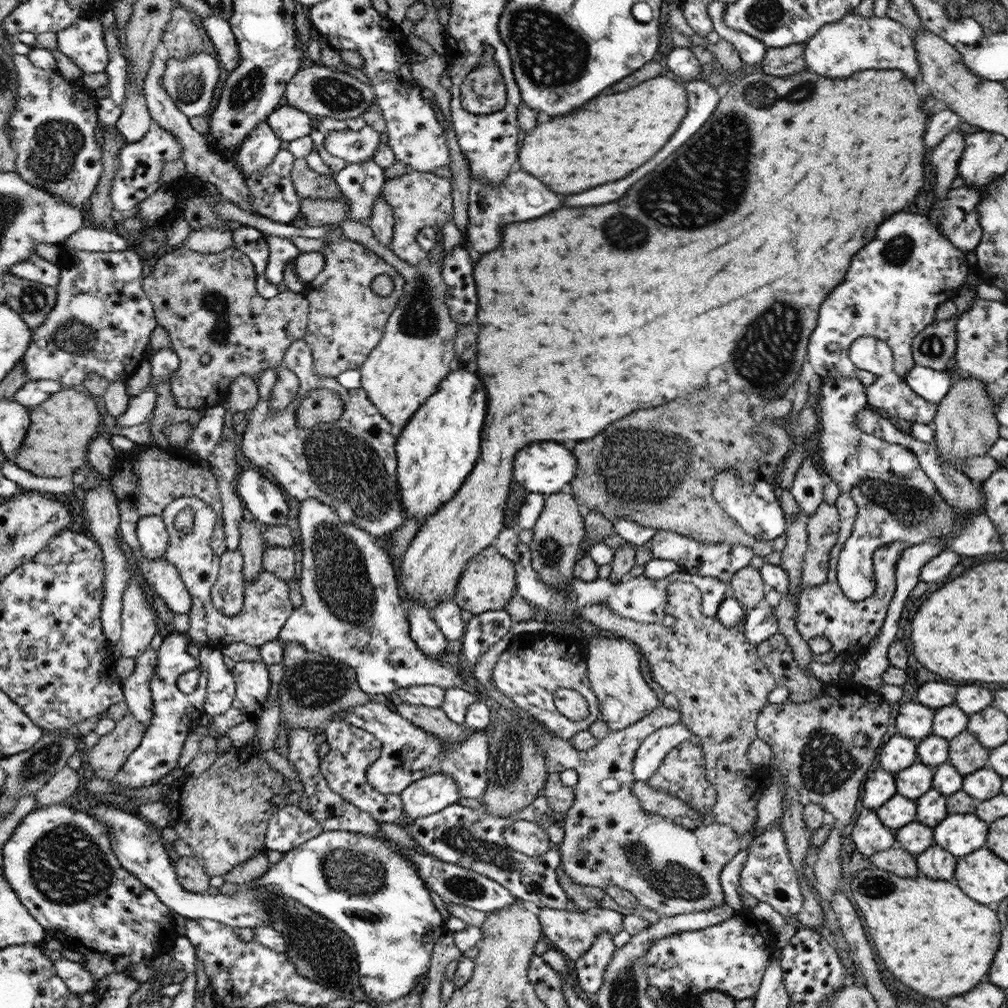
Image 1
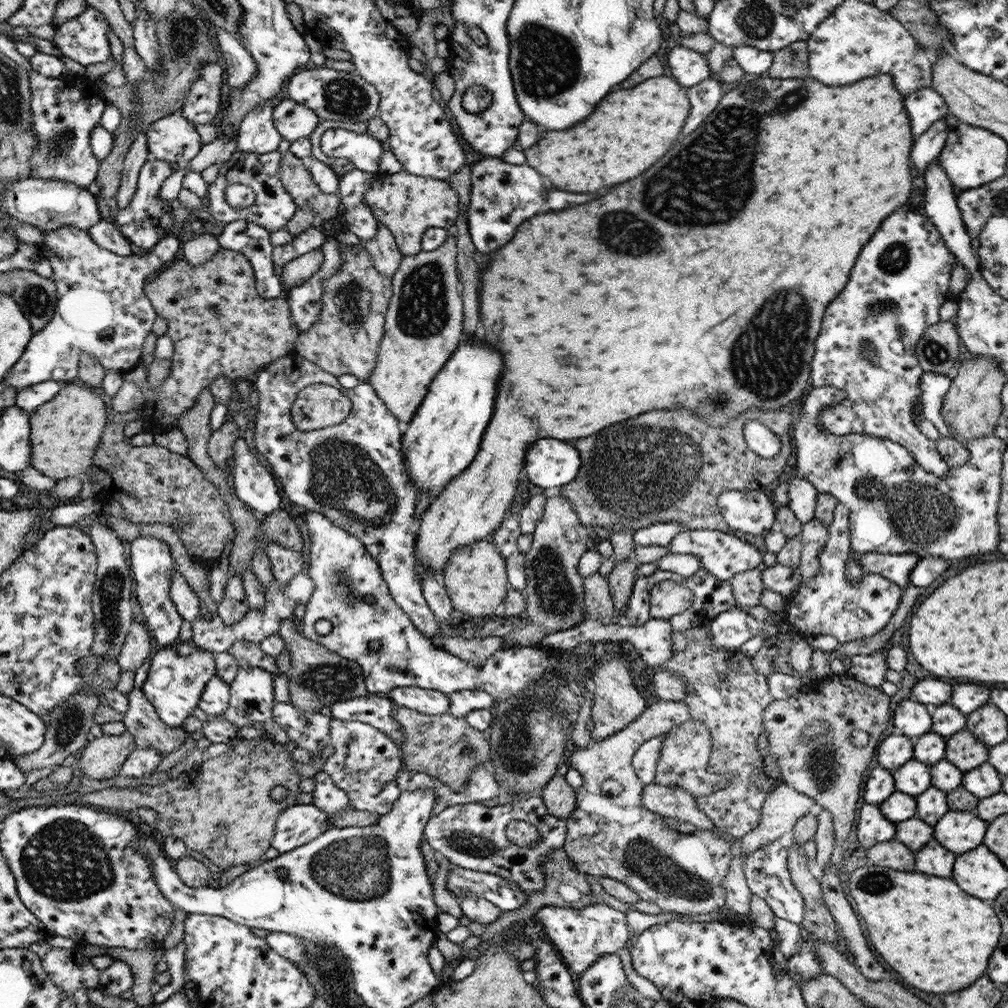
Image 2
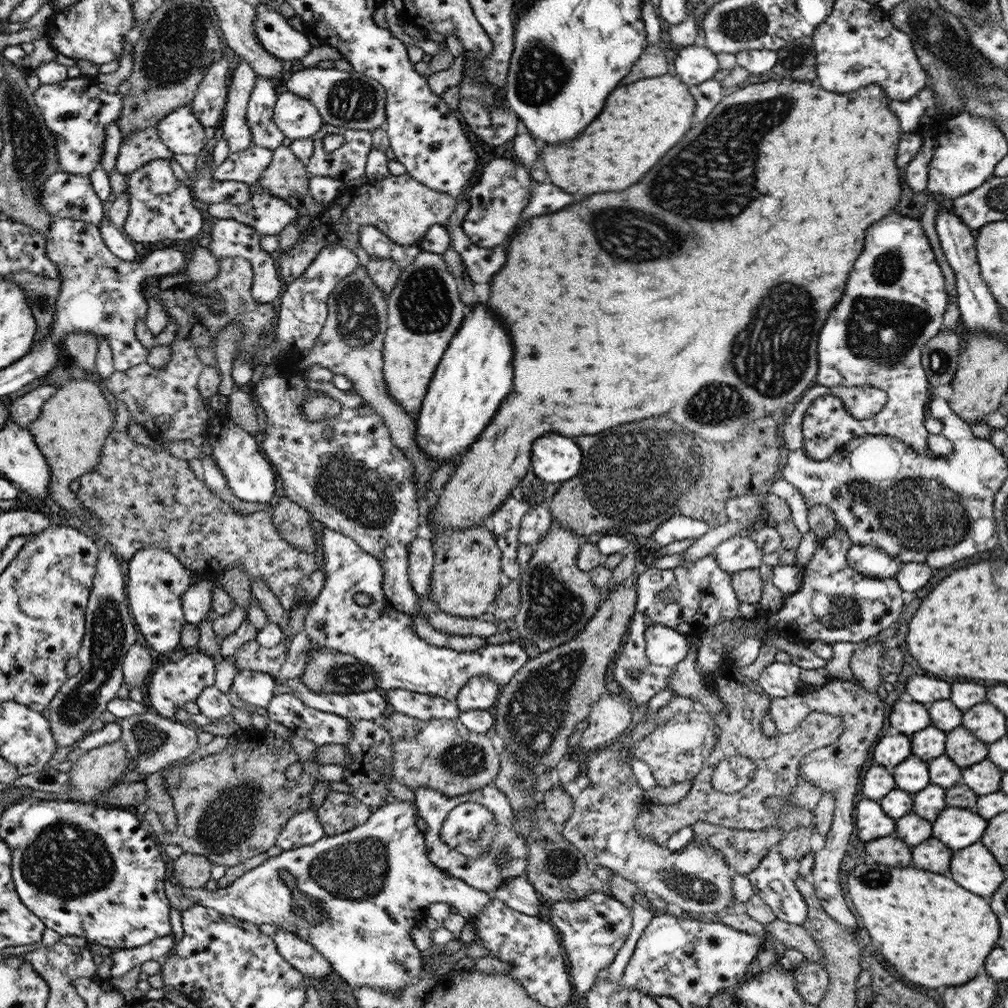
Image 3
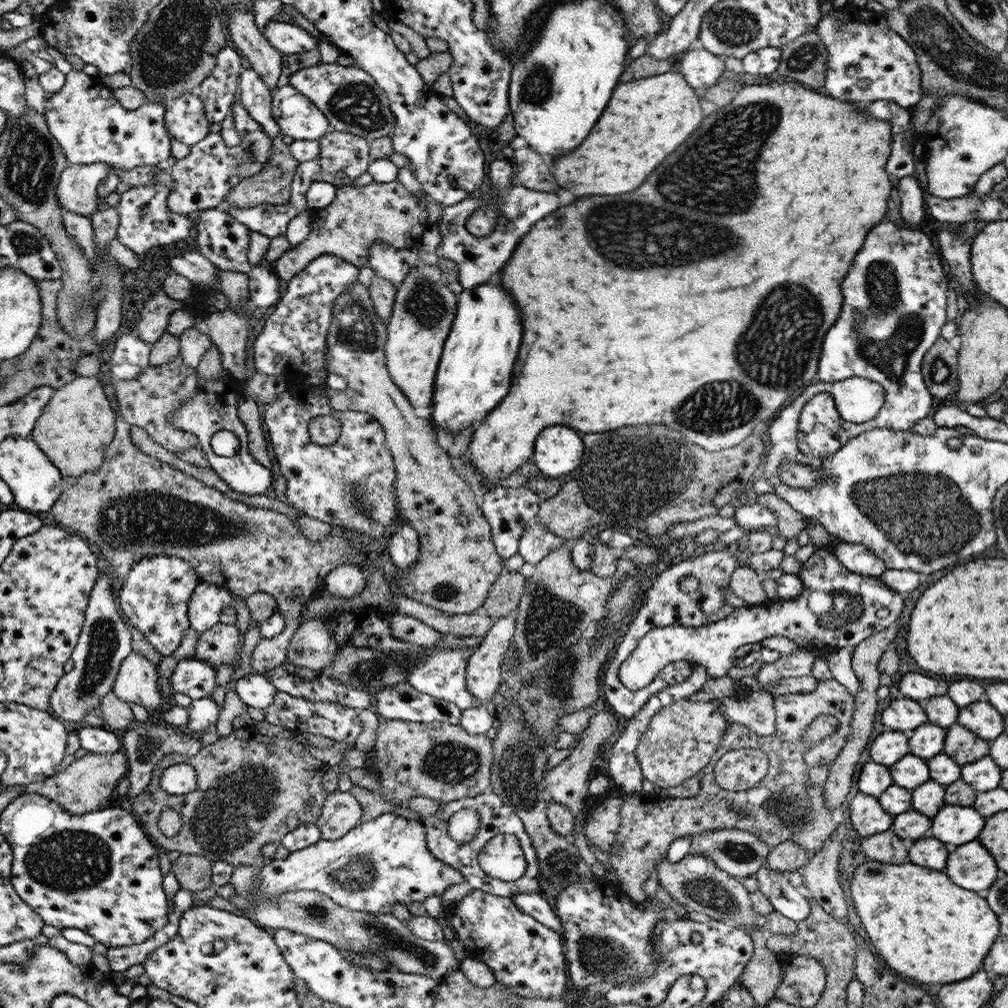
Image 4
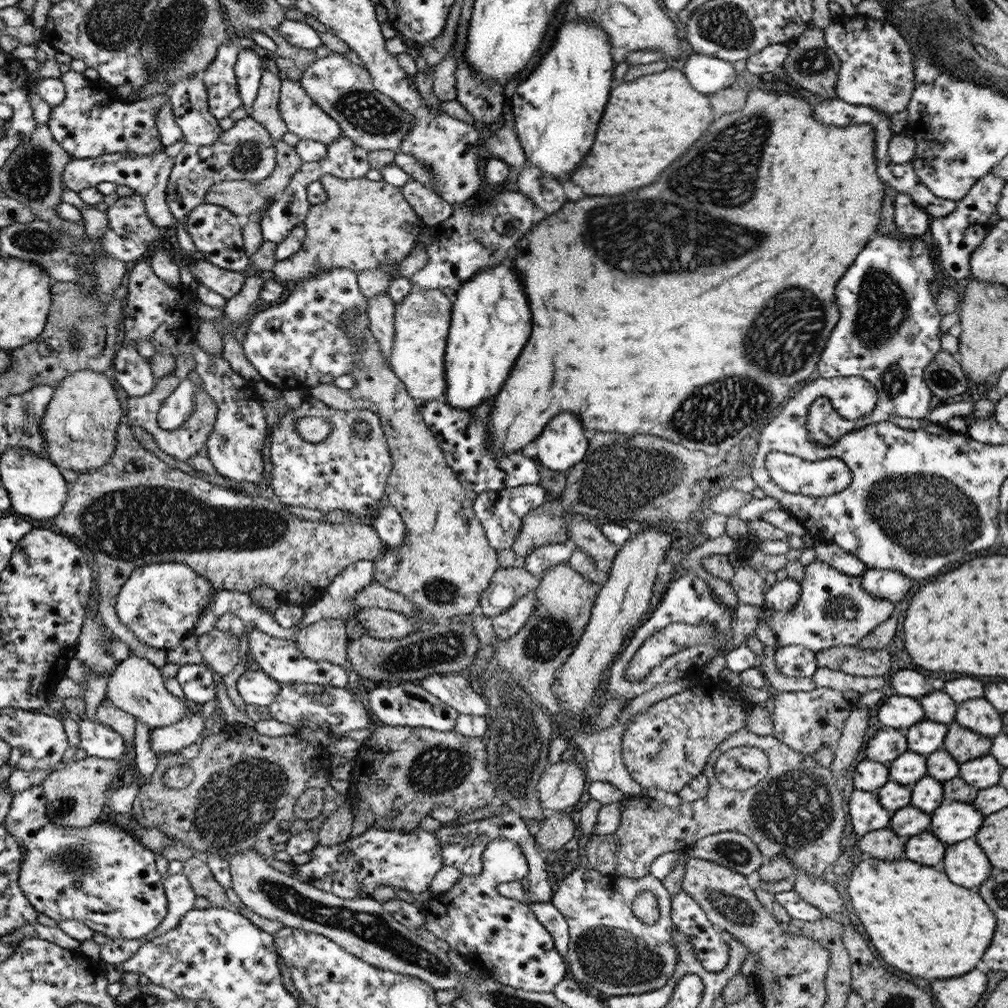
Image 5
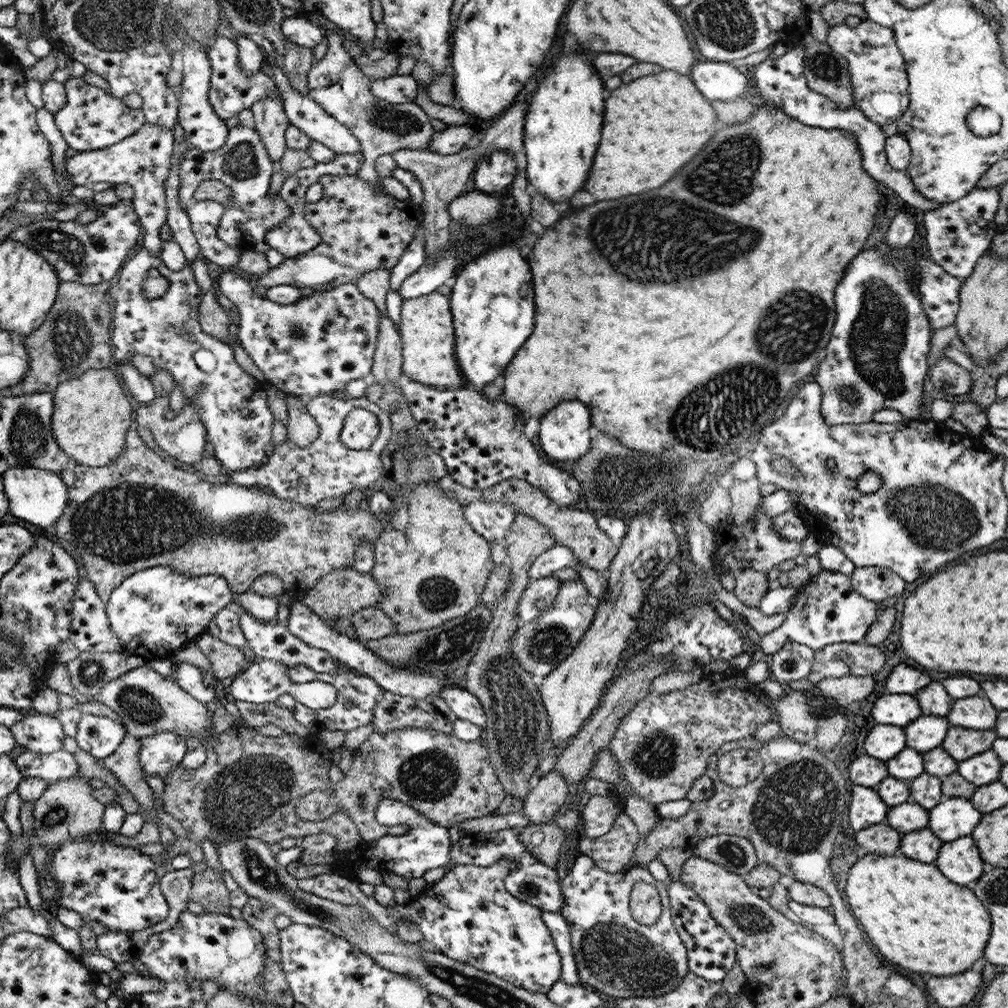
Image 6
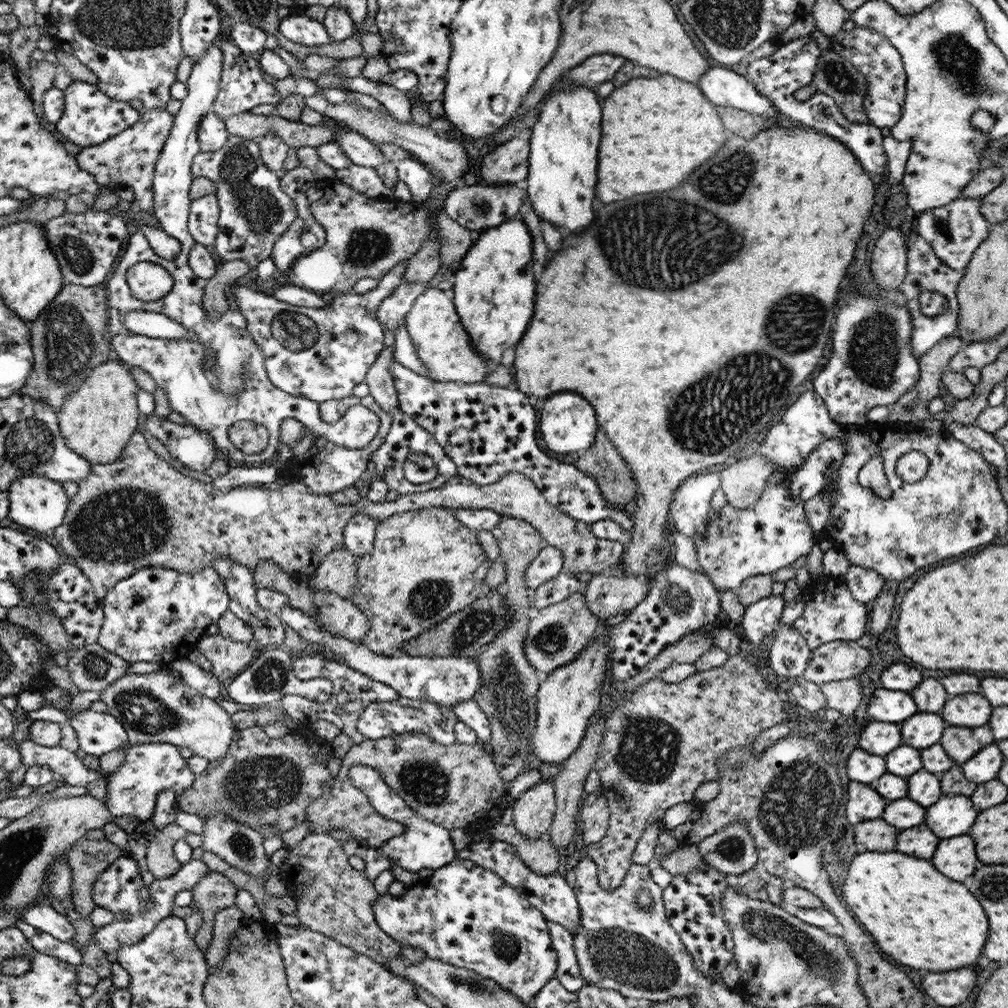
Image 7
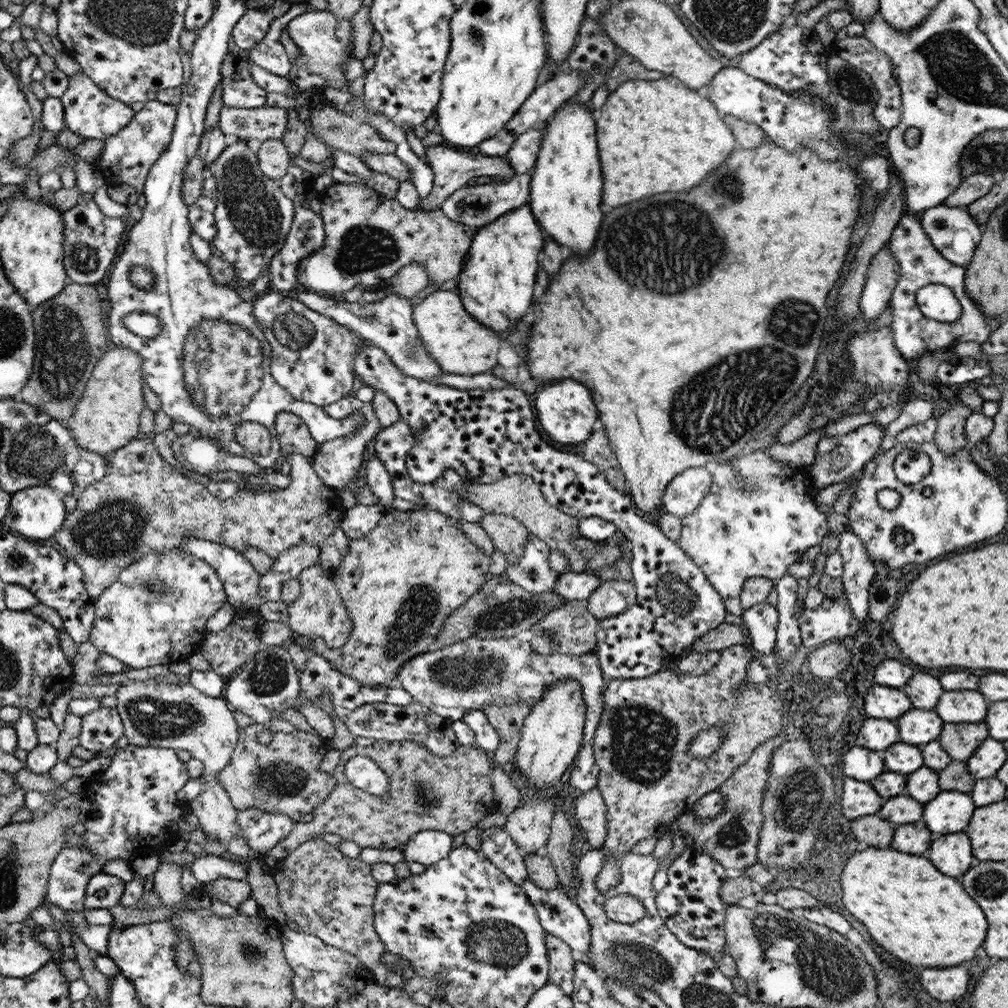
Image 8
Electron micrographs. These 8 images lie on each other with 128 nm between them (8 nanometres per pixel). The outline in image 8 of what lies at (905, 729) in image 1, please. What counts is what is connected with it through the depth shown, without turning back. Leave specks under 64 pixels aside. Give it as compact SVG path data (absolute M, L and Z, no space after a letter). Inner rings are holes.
M874 684L864 698L868 717L894 720L912 708L911 700L902 689Z

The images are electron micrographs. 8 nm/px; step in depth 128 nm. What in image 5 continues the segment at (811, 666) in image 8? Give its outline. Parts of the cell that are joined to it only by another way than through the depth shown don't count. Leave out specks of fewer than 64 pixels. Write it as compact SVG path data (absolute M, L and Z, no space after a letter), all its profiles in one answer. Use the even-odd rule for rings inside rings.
M833 646L815 652L817 668L840 670L852 676L873 677L890 672L892 660L888 650L862 649L858 646Z

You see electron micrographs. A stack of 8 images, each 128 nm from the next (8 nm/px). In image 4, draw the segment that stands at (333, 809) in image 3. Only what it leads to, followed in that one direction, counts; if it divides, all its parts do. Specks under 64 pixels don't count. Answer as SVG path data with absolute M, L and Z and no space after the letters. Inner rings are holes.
M334 791L324 804L323 816L316 826L321 840L340 840L361 823L362 808L349 792Z

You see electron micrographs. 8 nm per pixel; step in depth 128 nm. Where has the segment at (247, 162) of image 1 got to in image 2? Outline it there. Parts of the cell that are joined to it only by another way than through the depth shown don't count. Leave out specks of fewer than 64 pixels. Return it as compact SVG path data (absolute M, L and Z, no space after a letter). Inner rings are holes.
M266 100L246 114L235 139L237 150L258 154L278 150L283 135L275 124L275 105L273 100Z

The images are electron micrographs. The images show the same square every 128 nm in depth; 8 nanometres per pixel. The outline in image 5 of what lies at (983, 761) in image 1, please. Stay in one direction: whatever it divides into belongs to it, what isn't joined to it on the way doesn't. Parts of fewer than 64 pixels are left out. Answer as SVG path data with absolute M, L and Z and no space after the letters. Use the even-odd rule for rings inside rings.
M954 722L948 725L942 748L948 751L958 764L962 764L988 754L992 743L991 737L980 735Z

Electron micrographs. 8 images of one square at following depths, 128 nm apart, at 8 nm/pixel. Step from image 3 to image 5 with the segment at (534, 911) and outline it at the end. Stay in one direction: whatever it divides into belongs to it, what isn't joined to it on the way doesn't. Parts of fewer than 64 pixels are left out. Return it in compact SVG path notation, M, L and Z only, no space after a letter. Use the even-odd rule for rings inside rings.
M540 900L531 902L530 909L534 912L534 917L548 929L550 936L554 940L556 950L566 960L569 944L569 928L565 917L550 903Z

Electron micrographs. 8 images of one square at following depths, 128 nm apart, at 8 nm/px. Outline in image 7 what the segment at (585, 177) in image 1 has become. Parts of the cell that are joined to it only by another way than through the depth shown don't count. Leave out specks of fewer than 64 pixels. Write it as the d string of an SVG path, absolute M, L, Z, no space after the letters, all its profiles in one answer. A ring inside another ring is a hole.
M660 73L656 78L636 78L616 88L602 104L602 140L598 158L596 196L602 202L626 200L644 192L662 192L678 188L700 164L708 162L726 142L723 119L697 84Z

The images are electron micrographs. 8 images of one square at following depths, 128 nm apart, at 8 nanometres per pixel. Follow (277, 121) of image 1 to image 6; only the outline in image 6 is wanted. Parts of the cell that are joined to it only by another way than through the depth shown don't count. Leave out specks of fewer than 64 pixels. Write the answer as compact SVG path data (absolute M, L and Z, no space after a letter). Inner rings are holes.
M274 65L274 70L271 70L271 68L267 70L272 75L275 84L281 91L280 97L284 100L283 109L284 112L287 113L289 124L298 127L303 133L306 133L306 135L310 137L310 140L328 146L328 148L334 150L337 155L358 154L358 152L361 152L360 141L356 139L356 136L350 132L347 126L340 124L335 118L332 118L327 111L319 104L316 104L310 97L306 96L306 98L302 99L294 94L289 78L278 65Z

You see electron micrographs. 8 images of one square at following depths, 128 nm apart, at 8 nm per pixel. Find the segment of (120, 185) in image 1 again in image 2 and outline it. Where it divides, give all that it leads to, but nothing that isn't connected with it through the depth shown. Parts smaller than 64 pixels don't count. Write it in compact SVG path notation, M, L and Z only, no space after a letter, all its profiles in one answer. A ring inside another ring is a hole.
M182 112L152 122L146 132L150 158L186 164L203 148L195 125Z

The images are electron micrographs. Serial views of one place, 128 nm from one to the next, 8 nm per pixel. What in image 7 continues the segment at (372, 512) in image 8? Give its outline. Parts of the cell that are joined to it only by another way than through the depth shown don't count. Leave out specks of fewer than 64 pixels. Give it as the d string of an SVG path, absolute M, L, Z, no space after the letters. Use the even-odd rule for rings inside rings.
M362 511L354 514L344 527L344 547L352 551L355 557L372 551L377 523L372 516Z

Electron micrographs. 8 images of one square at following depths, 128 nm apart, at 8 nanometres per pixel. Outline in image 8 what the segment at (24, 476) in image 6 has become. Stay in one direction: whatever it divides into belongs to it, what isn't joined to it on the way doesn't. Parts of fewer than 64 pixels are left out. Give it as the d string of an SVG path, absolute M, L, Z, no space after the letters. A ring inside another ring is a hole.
M40 485L24 488L23 491L15 492L11 495L8 512L3 516L1 521L7 530L11 530L16 535L24 537L28 541L42 542L46 540L48 543L51 543L54 535L62 530L66 518L64 502L60 500L59 494L50 486Z

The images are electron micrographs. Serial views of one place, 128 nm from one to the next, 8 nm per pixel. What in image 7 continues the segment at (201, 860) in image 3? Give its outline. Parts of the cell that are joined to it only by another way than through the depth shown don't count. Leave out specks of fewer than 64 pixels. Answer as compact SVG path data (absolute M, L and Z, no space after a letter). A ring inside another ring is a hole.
M209 871L207 876L192 888L192 901L203 915L204 926L191 942L202 952L206 951L212 941L216 913L236 905L238 890L228 877L216 871Z

